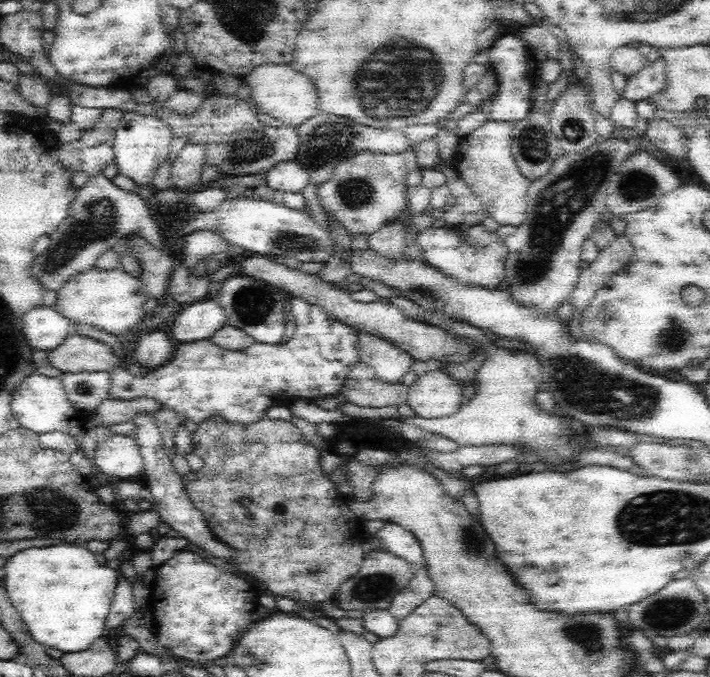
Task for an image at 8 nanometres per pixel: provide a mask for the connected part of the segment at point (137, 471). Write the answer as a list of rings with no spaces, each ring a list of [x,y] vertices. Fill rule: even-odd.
[[[126,434],[100,436],[95,454],[93,465],[110,477],[133,480],[145,470],[139,446]]]

